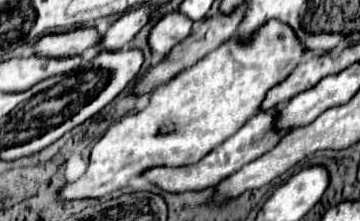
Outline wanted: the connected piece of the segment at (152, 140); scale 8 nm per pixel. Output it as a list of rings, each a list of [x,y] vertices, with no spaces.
[[[271,19],[263,23],[261,27],[257,27],[257,31],[249,39],[241,39],[239,35],[233,35],[215,51],[199,59],[195,65],[177,73],[171,81],[159,85],[153,91],[151,101],[145,109],[137,113],[129,113],[121,117],[117,123],[113,123],[109,131],[93,147],[87,173],[75,183],[65,185],[61,195],[65,199],[103,197],[115,189],[125,187],[131,177],[137,177],[147,167],[157,167],[157,165],[181,167],[181,165],[193,165],[201,161],[207,153],[211,153],[223,141],[235,135],[235,131],[245,121],[249,121],[253,115],[261,111],[261,103],[267,91],[275,87],[277,83],[281,83],[303,61],[305,51],[307,51],[305,43],[297,37],[297,33],[287,23],[281,23],[279,19]]]

